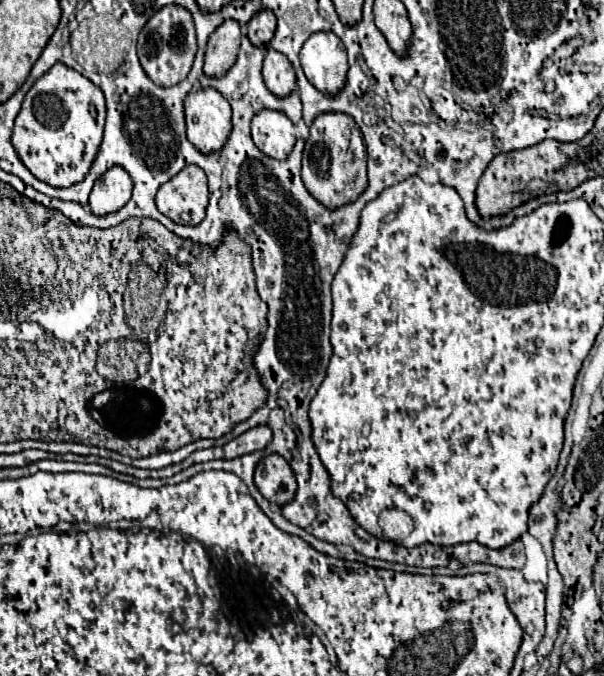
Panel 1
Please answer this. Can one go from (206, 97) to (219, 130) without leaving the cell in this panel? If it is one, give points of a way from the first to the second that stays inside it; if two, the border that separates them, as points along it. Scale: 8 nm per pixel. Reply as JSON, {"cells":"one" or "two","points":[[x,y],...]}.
{"cells":"one","points":[[215,113]]}

